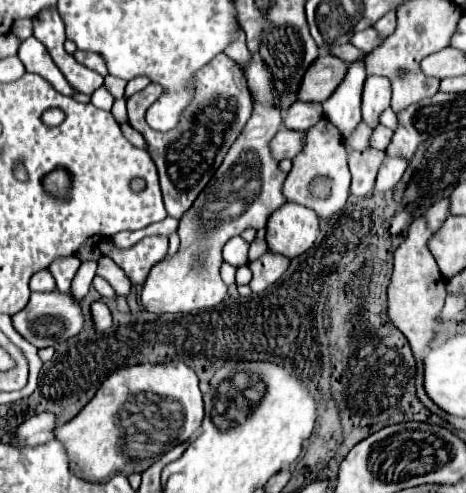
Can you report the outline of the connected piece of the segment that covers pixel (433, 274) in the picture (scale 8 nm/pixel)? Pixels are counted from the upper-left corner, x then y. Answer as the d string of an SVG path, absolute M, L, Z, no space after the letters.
M423 217L415 219L409 225L405 241L395 251L395 263L391 273L391 283L387 287L387 315L391 323L407 337L415 361L421 365L423 357L429 349L431 333L437 327L437 315L443 309L445 301L445 279L439 273L435 257L427 249L427 241L431 239L431 231L427 229Z

